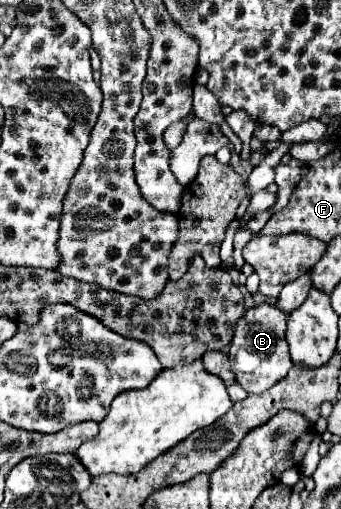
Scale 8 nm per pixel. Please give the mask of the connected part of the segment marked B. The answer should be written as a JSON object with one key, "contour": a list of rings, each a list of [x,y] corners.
{"contour":[[[260,302],[248,310],[244,310],[242,318],[234,326],[234,338],[230,344],[232,372],[236,374],[236,382],[252,394],[262,394],[272,384],[282,380],[288,370],[294,366],[288,344],[286,344],[286,320],[288,314],[280,310],[276,304]]]}

